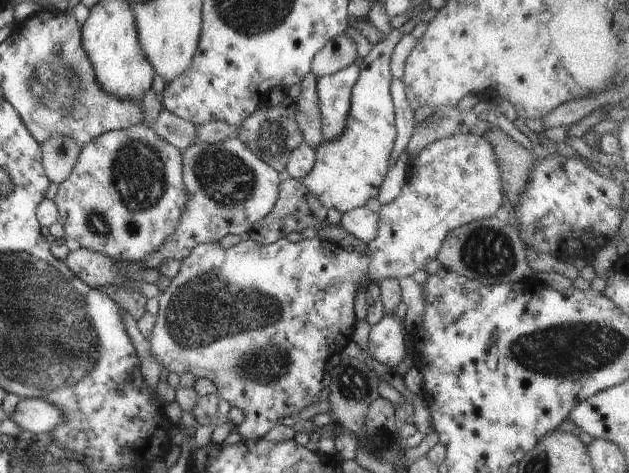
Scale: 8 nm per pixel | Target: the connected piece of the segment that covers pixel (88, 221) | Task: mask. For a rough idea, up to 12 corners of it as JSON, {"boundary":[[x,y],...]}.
{"boundary":[[153,128],[81,148],[54,203],[64,238],[139,263],[189,199]]}

